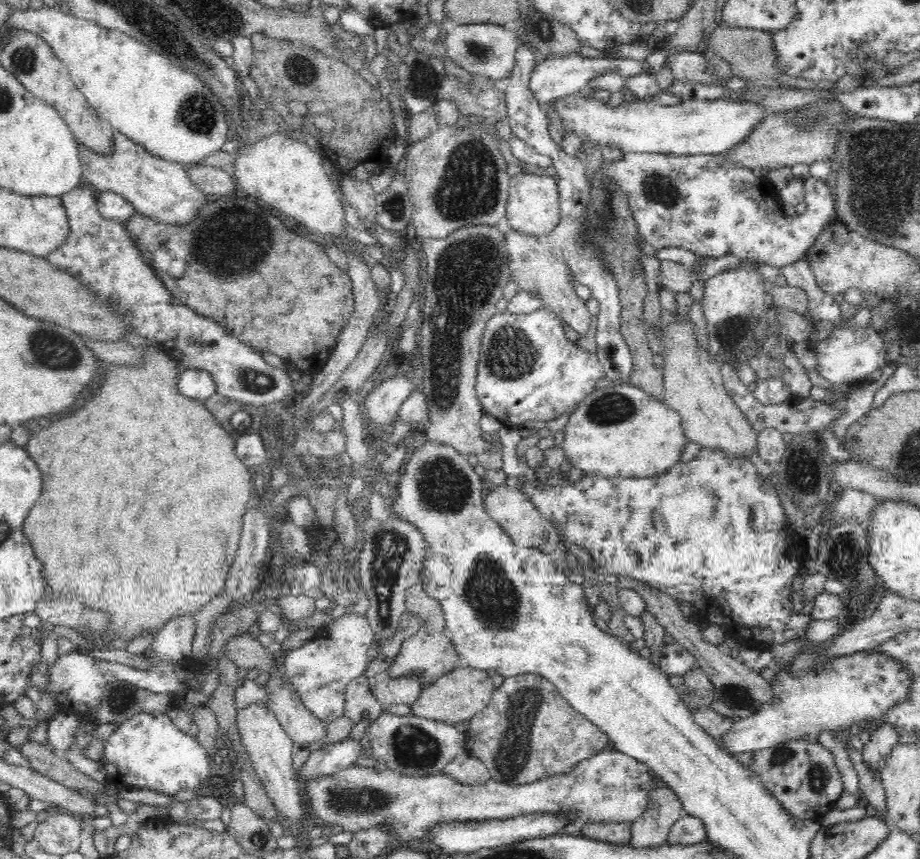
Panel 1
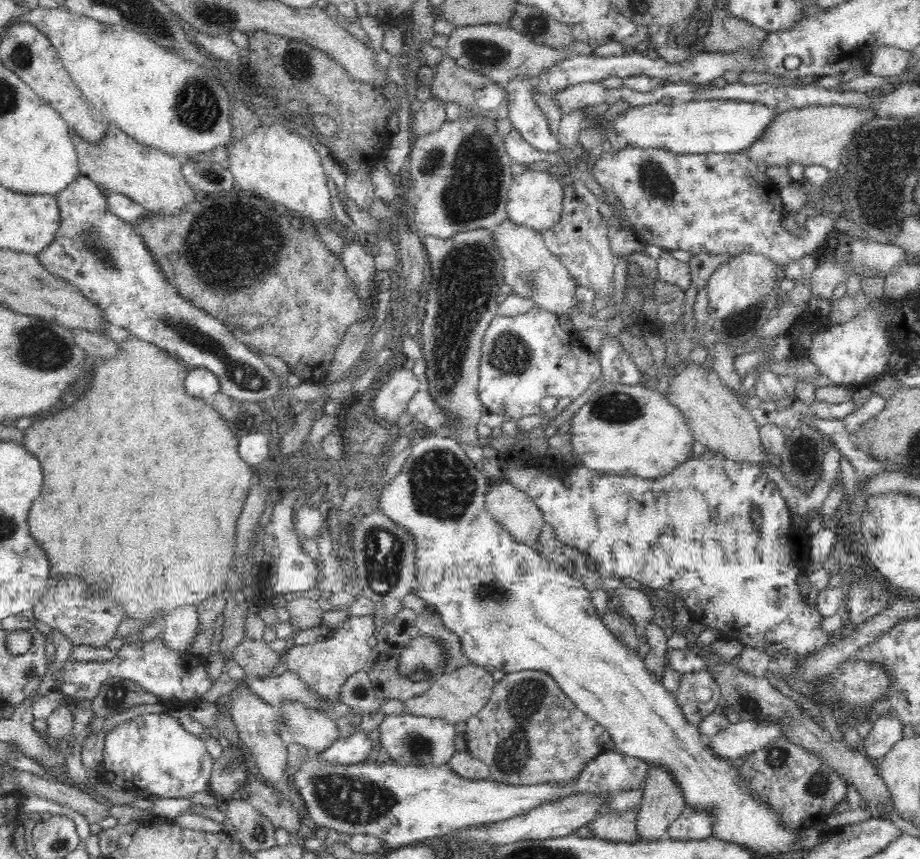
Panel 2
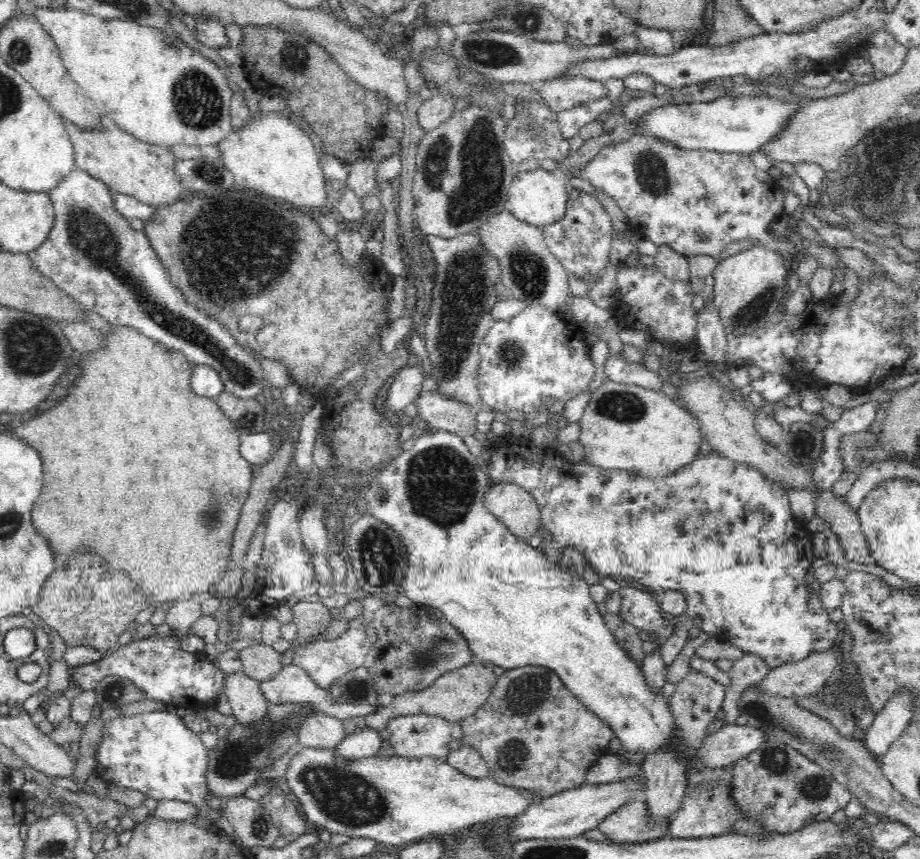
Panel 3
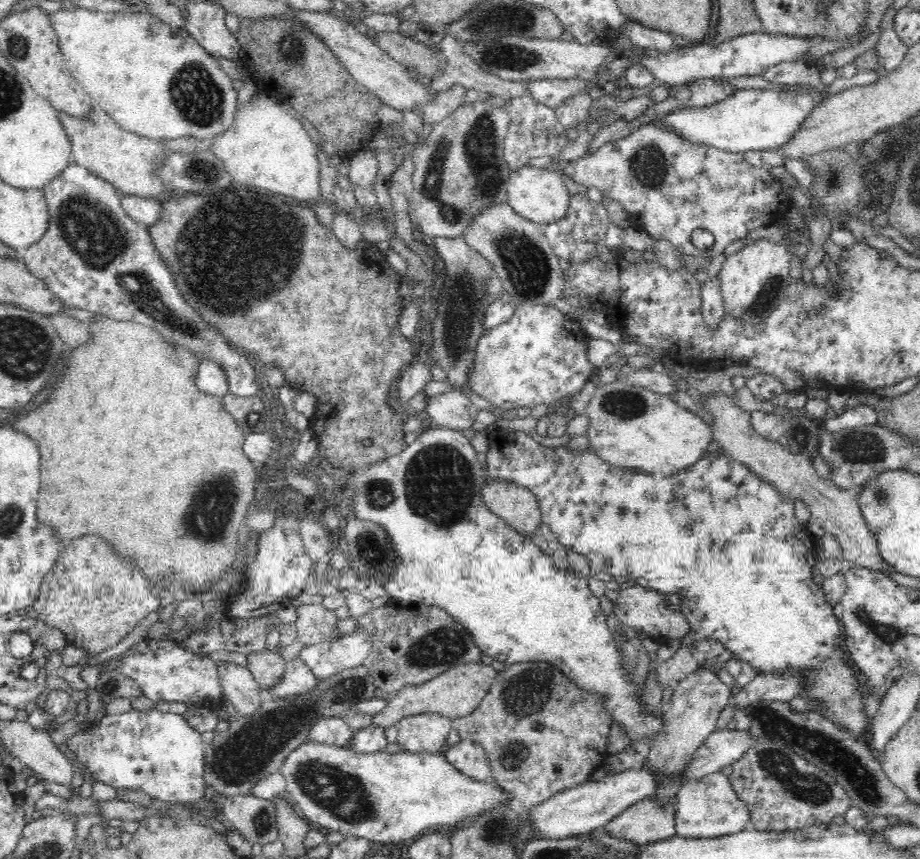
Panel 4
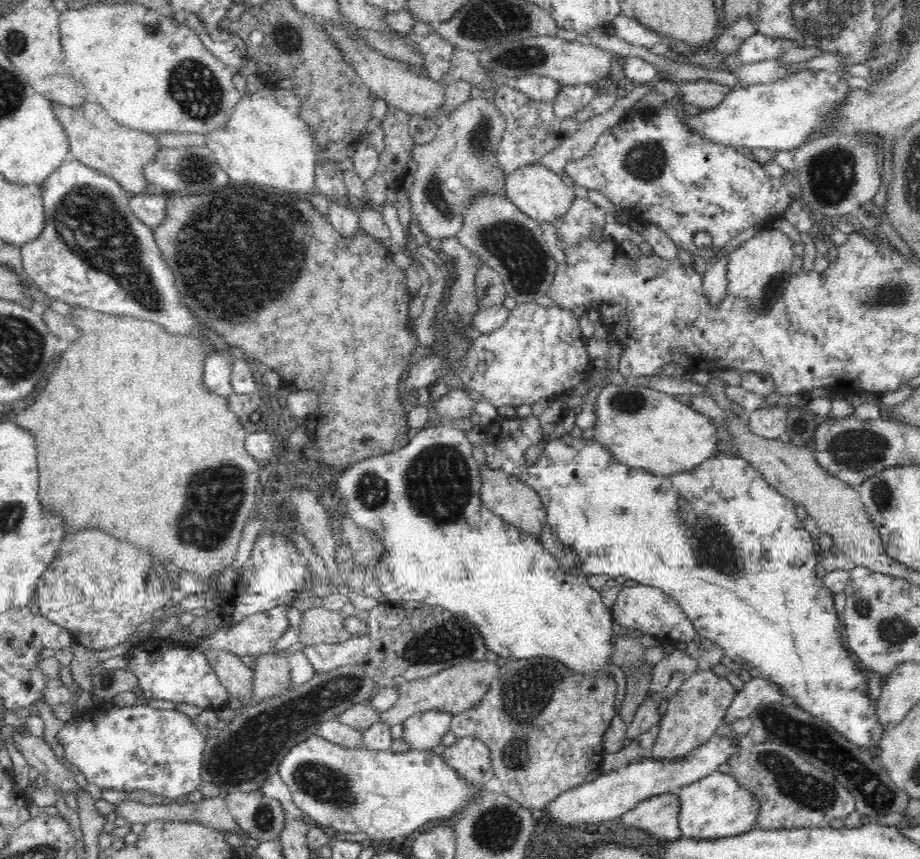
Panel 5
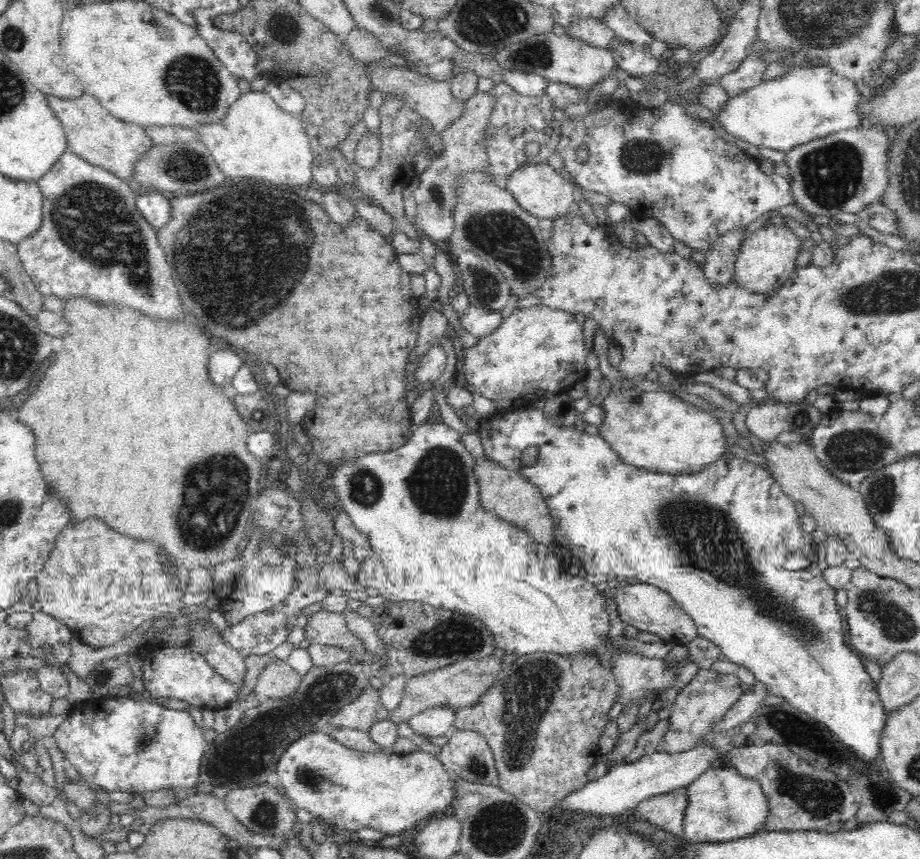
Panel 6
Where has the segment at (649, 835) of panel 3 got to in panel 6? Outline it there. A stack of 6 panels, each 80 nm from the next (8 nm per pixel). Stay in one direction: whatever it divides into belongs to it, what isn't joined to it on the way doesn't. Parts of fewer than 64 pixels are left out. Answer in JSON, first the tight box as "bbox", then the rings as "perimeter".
{"bbox":[629,787,688,838],"perimeter":[[[688,787],[657,794],[637,804],[629,816],[646,820],[680,838],[684,838],[684,816],[688,808]]]}

